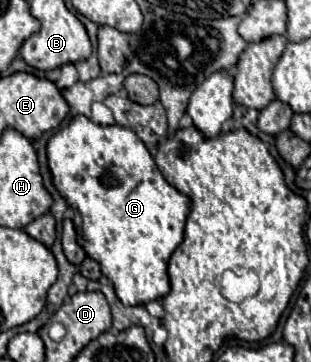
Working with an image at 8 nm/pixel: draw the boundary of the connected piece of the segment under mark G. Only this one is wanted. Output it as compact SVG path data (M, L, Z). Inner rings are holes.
M74 116L68 126L58 130L48 142L48 166L54 176L54 186L66 198L74 212L74 228L80 246L90 258L102 266L102 274L114 284L116 296L124 306L138 306L152 300L162 300L170 292L168 282L168 258L180 246L184 236L184 224L190 212L190 198L170 186L154 164L150 152L142 140L124 126L98 126L86 116ZM104 172L120 176L116 188L104 188L100 180Z

